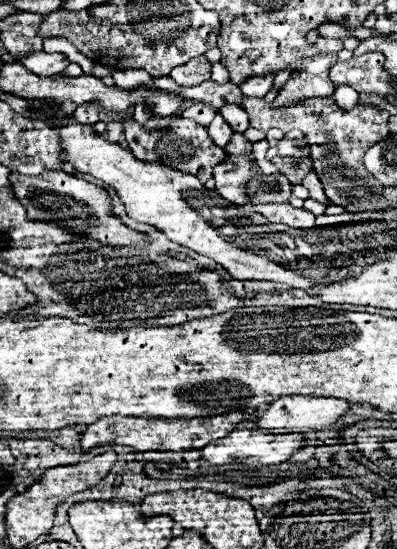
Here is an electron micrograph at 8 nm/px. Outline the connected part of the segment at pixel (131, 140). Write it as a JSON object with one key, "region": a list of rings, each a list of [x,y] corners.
{"region":[[[126,117],[124,121],[124,135],[128,141],[128,149],[134,153],[136,159],[152,163],[152,161],[172,161],[170,167],[182,171],[182,173],[192,173],[196,175],[202,183],[206,183],[212,177],[212,169],[226,159],[226,151],[220,149],[208,135],[206,127],[196,125],[194,121],[188,121],[184,117],[178,117],[172,121],[170,127],[160,129],[160,131],[146,131],[140,127],[132,117]]]}

